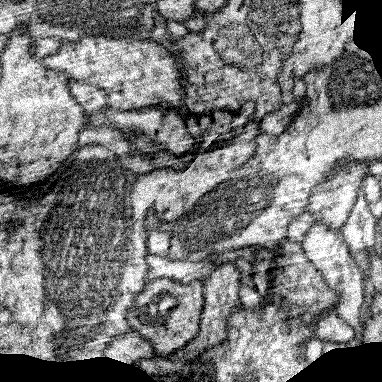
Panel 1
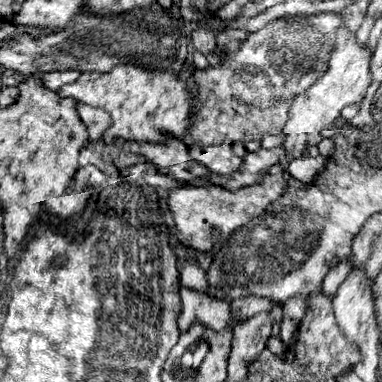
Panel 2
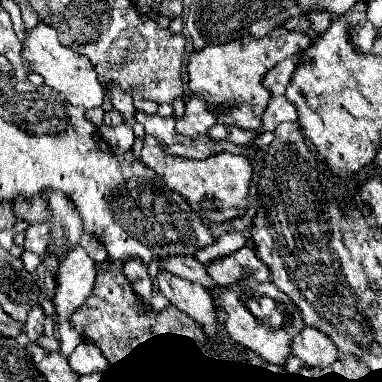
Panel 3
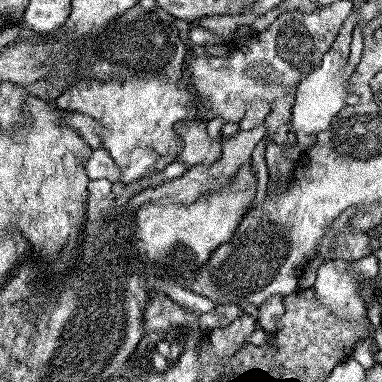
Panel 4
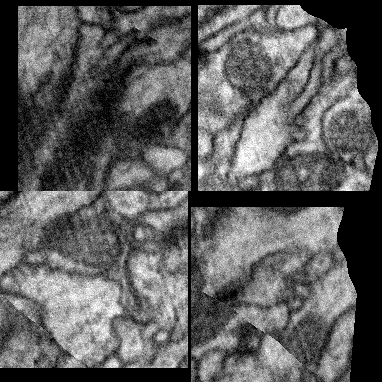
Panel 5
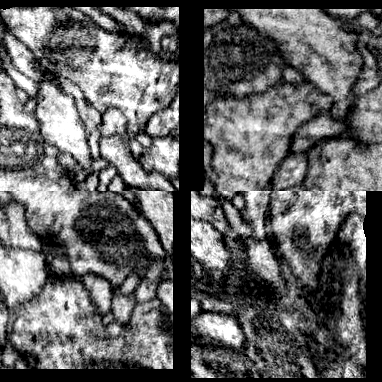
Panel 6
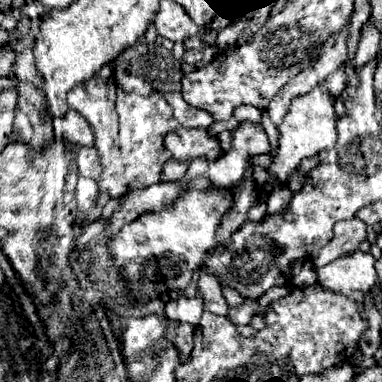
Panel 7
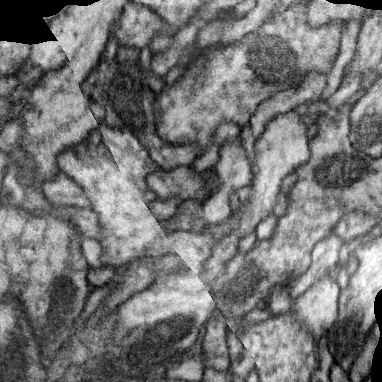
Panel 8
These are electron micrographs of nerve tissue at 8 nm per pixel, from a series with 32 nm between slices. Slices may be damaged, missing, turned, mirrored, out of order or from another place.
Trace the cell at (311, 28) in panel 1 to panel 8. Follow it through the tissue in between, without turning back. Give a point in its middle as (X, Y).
(285, 145)

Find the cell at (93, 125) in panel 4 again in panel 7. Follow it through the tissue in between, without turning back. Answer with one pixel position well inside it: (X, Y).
(72, 128)

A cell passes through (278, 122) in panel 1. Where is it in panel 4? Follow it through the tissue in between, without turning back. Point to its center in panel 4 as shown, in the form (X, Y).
(273, 153)

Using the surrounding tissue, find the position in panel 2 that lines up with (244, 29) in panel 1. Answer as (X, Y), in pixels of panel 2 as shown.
(261, 71)

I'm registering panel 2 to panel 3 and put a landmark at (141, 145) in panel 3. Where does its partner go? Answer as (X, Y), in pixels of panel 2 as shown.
(282, 176)

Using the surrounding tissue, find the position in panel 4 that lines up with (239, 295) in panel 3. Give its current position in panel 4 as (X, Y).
(185, 338)

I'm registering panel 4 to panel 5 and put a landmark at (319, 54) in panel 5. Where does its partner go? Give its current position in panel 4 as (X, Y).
(357, 28)

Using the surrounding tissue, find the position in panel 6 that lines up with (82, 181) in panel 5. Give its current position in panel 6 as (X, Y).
(261, 338)

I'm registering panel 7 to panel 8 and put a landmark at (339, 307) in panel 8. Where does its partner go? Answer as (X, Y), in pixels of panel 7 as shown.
(378, 271)

